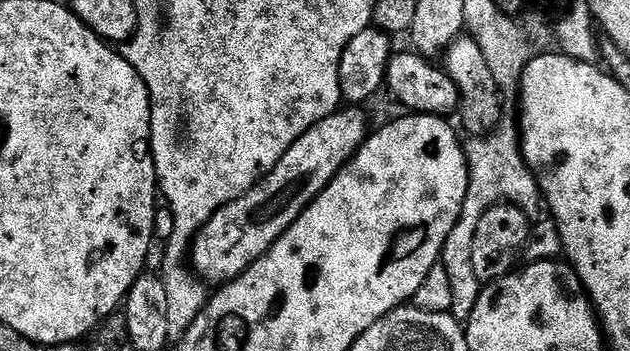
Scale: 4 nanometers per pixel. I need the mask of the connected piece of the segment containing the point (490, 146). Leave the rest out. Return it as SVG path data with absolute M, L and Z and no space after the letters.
M503 117L496 125L496 129L489 135L480 135L470 137L465 140L466 148L466 164L470 172L468 173L468 193L464 197L464 205L460 209L460 217L456 221L456 225L452 225L452 233L448 233L448 237L442 246L441 266L447 270L448 281L451 282L452 288L452 309L449 314L458 322L467 322L475 308L476 301L479 299L479 293L482 284L476 277L476 271L473 268L472 257L472 241L476 237L476 225L480 225L480 217L484 217L484 213L488 213L492 208L499 205L509 205L518 207L524 211L527 216L536 217L540 209L542 210L542 191L538 188L536 177L532 173L532 169L526 164L526 159L522 156L522 144L520 142L520 127L517 122L514 123L510 117Z

